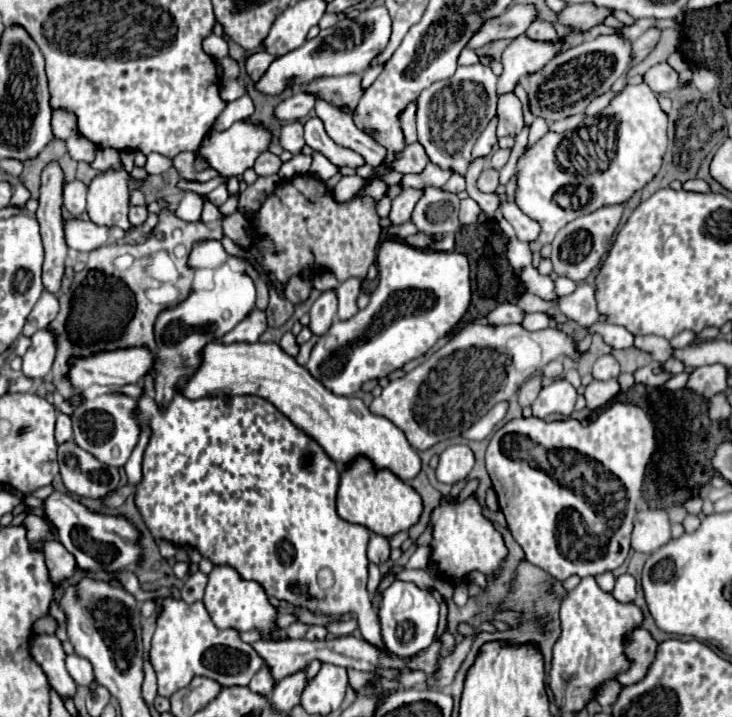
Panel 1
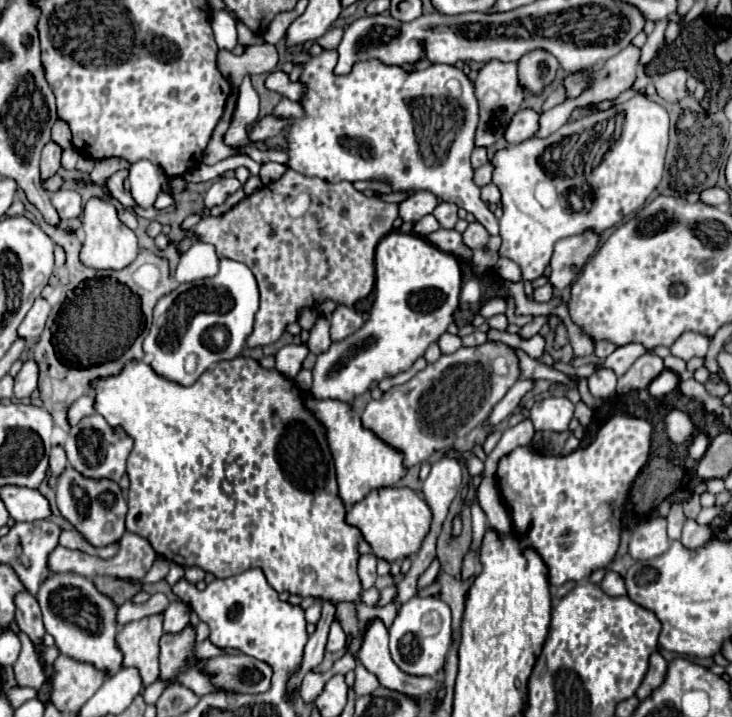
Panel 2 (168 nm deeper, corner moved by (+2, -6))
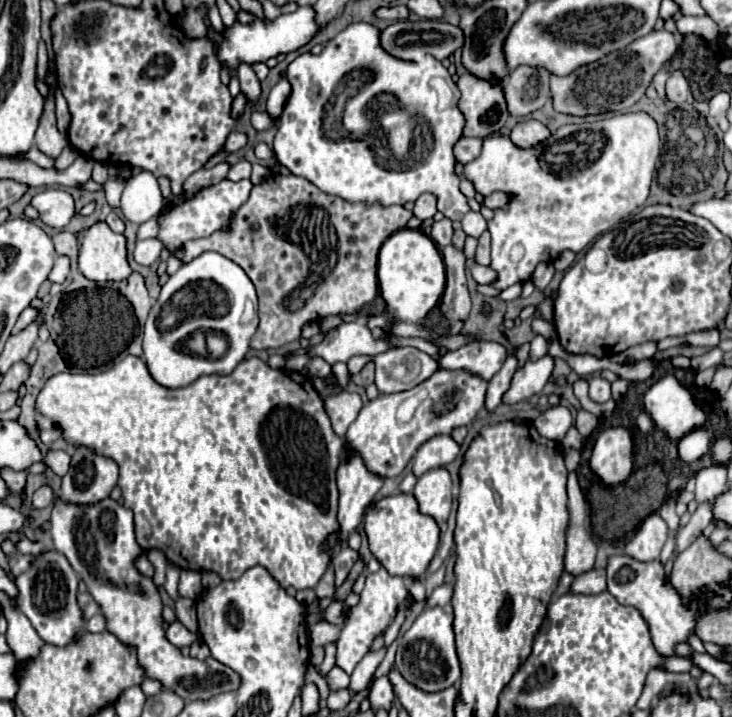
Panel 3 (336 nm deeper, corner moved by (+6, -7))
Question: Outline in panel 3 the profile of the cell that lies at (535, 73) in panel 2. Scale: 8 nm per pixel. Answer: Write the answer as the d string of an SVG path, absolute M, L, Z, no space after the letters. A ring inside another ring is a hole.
M518 66L504 80L504 96L512 116L526 116L542 108L550 96L550 72L546 68Z

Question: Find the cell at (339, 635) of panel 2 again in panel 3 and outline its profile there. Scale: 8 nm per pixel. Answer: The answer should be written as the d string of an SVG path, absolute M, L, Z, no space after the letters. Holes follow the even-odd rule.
M380 568L376 574L368 574L366 576L366 586L360 594L360 604L350 608L350 618L346 618L344 628L340 632L338 638L338 654L336 654L336 664L346 672L352 674L354 666L362 660L362 656L368 652L372 640L380 634L386 632L386 628L390 626L398 604L406 598L408 590L404 584L402 576L392 576L388 574L384 568Z

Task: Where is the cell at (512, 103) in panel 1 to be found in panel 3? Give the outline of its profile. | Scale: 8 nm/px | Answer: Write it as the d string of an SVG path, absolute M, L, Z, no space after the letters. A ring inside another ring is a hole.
M524 120L524 122L518 122L512 128L510 140L516 146L520 146L520 148L530 148L530 146L546 140L546 136L550 136L550 130L542 122L538 122L538 120Z

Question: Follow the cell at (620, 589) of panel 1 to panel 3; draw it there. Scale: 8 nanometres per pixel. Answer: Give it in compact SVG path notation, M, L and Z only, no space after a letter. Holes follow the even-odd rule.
M594 568L590 572L584 572L574 578L570 592L576 594L600 594L606 590L606 570Z

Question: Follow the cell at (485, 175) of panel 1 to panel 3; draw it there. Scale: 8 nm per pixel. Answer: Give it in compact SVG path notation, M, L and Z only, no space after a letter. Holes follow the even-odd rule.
M494 192L490 196L484 196L482 204L488 206L488 208L492 208L492 210L496 210L496 208L502 208L506 202L508 202L508 196L504 192Z

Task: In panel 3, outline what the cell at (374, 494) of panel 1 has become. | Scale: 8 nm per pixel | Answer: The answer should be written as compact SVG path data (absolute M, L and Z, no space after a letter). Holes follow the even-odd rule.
M394 494L372 504L364 514L364 532L368 536L370 552L378 562L396 576L420 576L426 572L436 548L438 548L438 524L418 512L418 502L412 494Z

